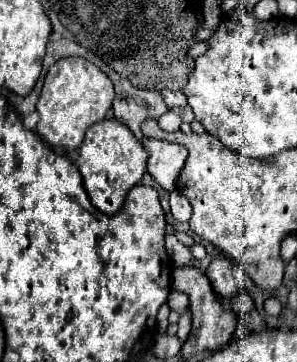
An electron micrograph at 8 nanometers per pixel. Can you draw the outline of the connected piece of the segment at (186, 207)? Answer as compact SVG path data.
M177 190L171 192L171 214L177 222L189 222L189 218L191 218L191 204Z

